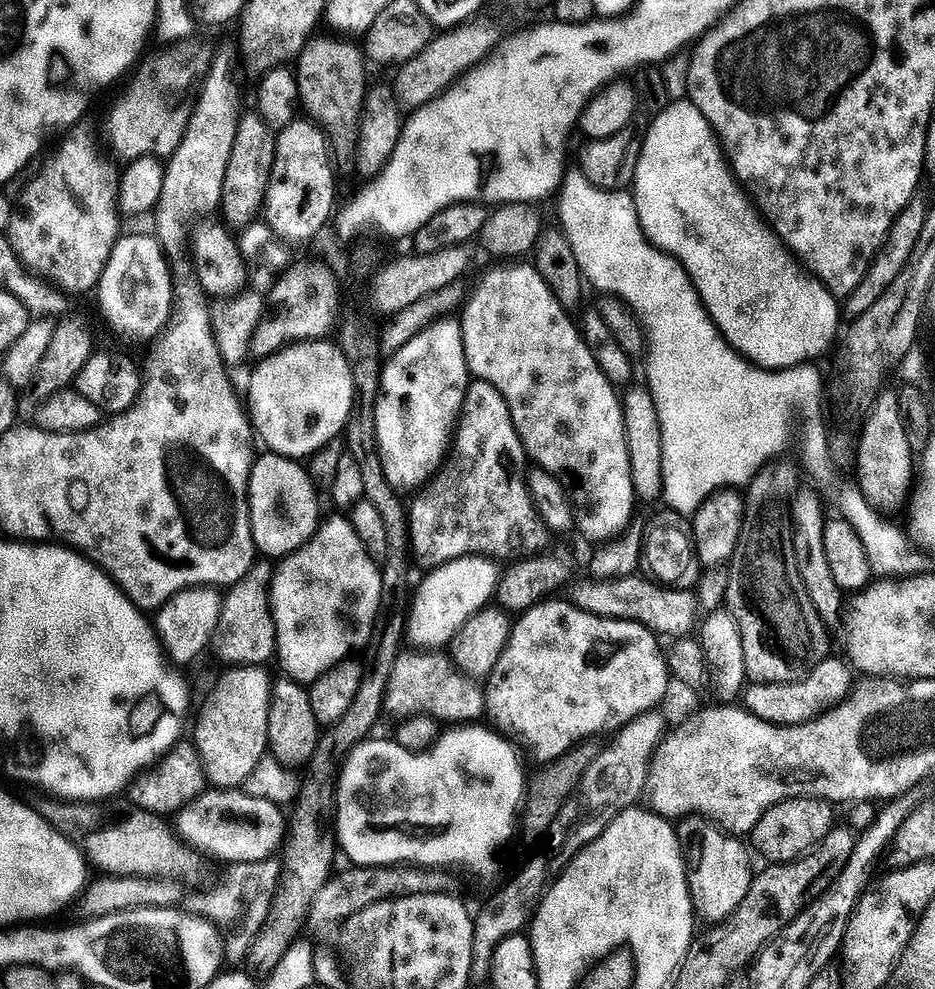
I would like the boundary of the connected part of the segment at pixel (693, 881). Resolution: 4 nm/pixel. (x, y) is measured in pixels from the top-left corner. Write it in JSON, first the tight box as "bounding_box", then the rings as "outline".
{"bounding_box":[682,818,754,926],"outline":[[[699,818],[685,819],[682,827],[684,827],[685,837],[692,836],[692,845],[689,848],[687,845],[686,848],[686,871],[688,892],[692,895],[695,915],[699,919],[701,916],[702,919],[709,920],[712,926],[719,925],[738,910],[750,890],[754,872],[751,871],[752,864],[748,861],[749,849],[743,839]]]}

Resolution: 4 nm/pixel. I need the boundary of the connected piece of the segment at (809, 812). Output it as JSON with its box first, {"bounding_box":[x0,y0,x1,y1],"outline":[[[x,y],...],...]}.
{"bounding_box":[750,798,834,865],"outline":[[[793,798],[775,804],[762,814],[750,833],[751,847],[765,856],[769,865],[790,863],[811,852],[834,829],[831,803],[815,798]]]}

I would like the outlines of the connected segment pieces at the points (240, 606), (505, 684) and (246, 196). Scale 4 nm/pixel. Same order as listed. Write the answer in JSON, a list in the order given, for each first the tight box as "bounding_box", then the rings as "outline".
[{"bounding_box":[210,561,276,667],"outline":[[[259,561],[225,593],[222,614],[210,646],[220,659],[227,660],[227,665],[259,667],[275,657],[276,628],[268,593],[273,571],[271,563]]]},{"bounding_box":[486,598,670,762],"outline":[[[552,598],[549,599],[547,602],[539,603],[536,607],[531,608],[527,612],[523,613],[523,615],[521,615],[519,619],[517,619],[515,623],[513,623],[512,632],[509,634],[508,638],[508,644],[505,645],[504,649],[502,650],[500,657],[496,662],[495,668],[492,669],[492,673],[490,675],[490,681],[492,681],[492,685],[490,685],[489,688],[487,686],[486,688],[486,712],[489,717],[492,715],[493,718],[496,719],[497,726],[495,725],[495,727],[499,729],[501,733],[509,734],[508,732],[513,732],[514,735],[520,736],[521,742],[524,743],[530,751],[532,751],[533,758],[536,760],[540,760],[536,762],[547,762],[550,760],[556,760],[559,756],[565,756],[565,754],[568,753],[571,748],[577,747],[585,742],[591,741],[593,738],[596,738],[592,736],[600,736],[603,734],[603,732],[611,732],[611,734],[616,734],[620,732],[621,729],[627,727],[627,725],[633,720],[635,720],[637,717],[644,716],[648,713],[651,713],[653,710],[659,709],[659,704],[665,703],[666,697],[668,695],[668,687],[670,685],[670,673],[668,670],[668,662],[665,653],[663,651],[660,653],[659,642],[661,643],[661,641],[657,639],[657,637],[654,635],[654,633],[650,631],[650,629],[643,628],[642,625],[635,623],[629,619],[609,620],[602,616],[595,616],[594,614],[590,614],[589,612],[582,611],[582,609],[576,607],[576,605],[571,602],[565,602],[565,604],[563,604],[562,601],[556,599],[558,598]]]},{"bounding_box":[219,114,276,230],"outline":[[[244,114],[239,117],[237,137],[234,138],[234,146],[230,153],[219,205],[222,213],[224,212],[223,223],[232,230],[235,228],[243,230],[257,223],[264,206],[266,190],[276,157],[276,136],[271,129],[265,127],[259,115],[251,115]]]}]

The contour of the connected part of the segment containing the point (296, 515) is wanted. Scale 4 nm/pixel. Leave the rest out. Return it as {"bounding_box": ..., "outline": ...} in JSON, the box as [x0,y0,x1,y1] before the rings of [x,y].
{"bounding_box":[248,454,320,558],"outline":[[[264,454],[252,465],[248,479],[248,517],[256,551],[261,557],[283,558],[295,552],[310,535],[310,528],[304,524],[310,523],[320,512],[320,504],[312,490],[313,481],[300,467],[297,461],[275,454]]]}

